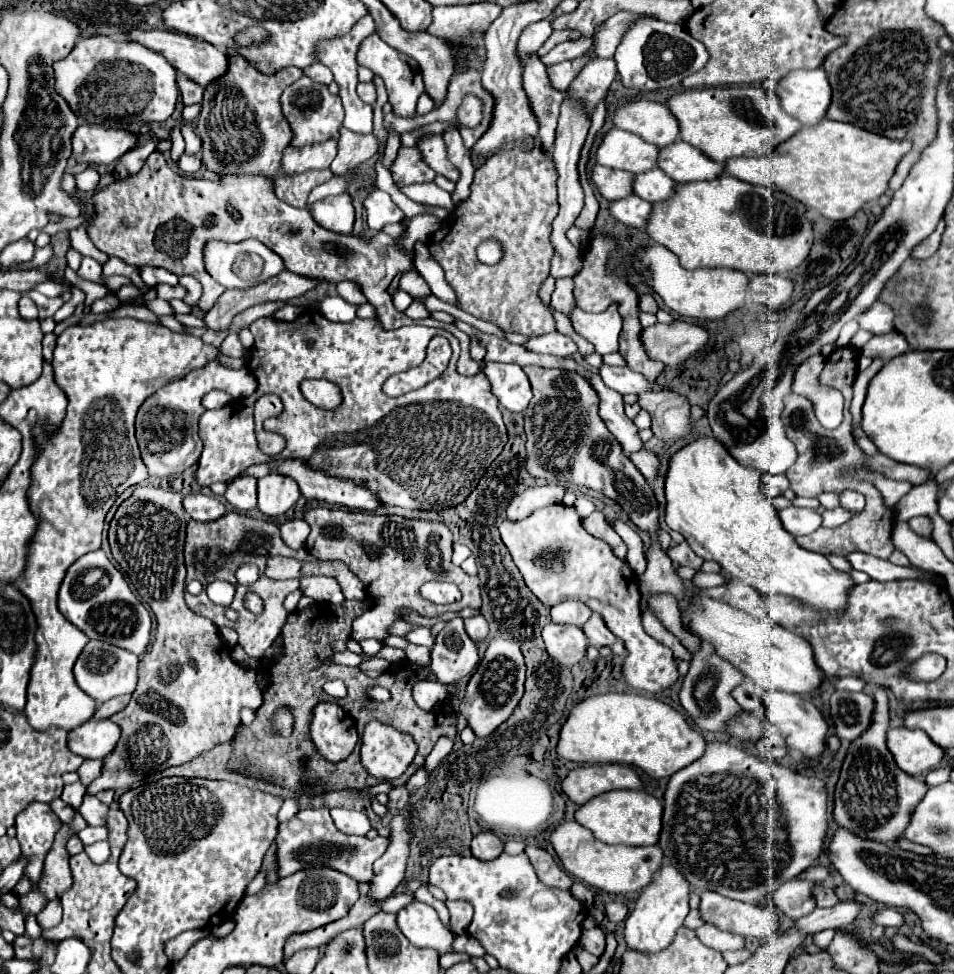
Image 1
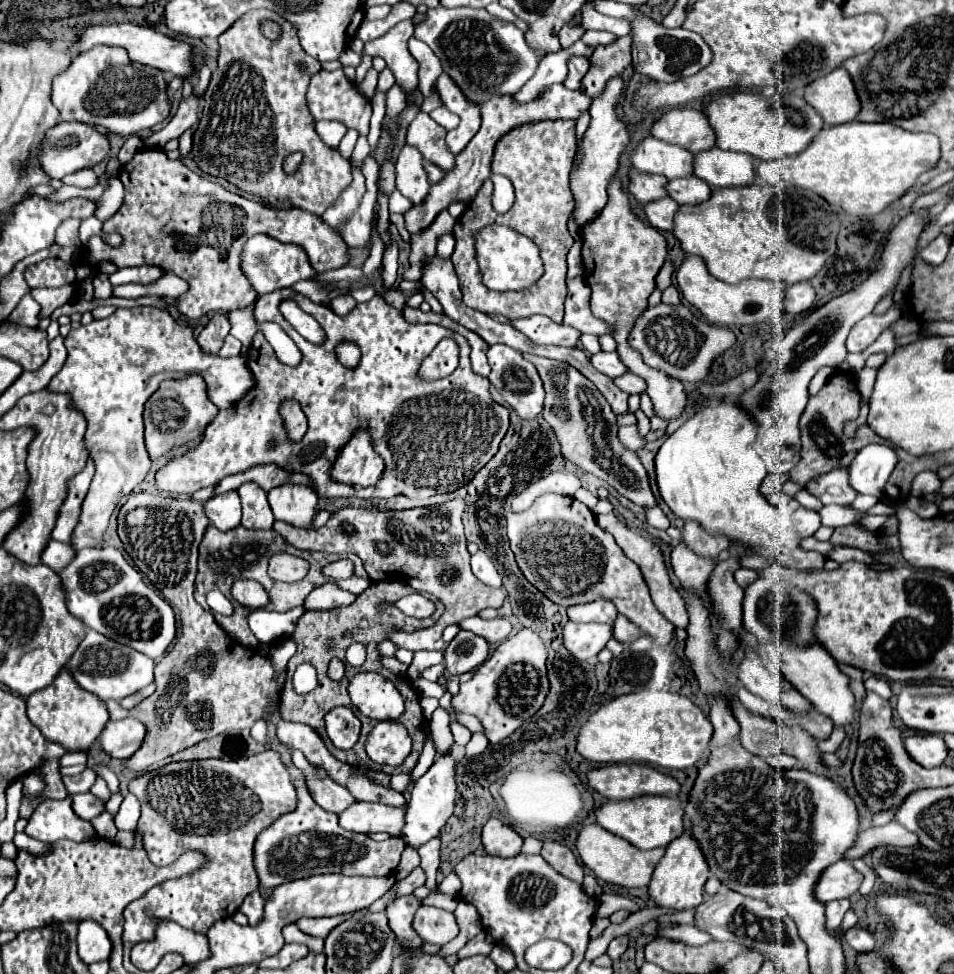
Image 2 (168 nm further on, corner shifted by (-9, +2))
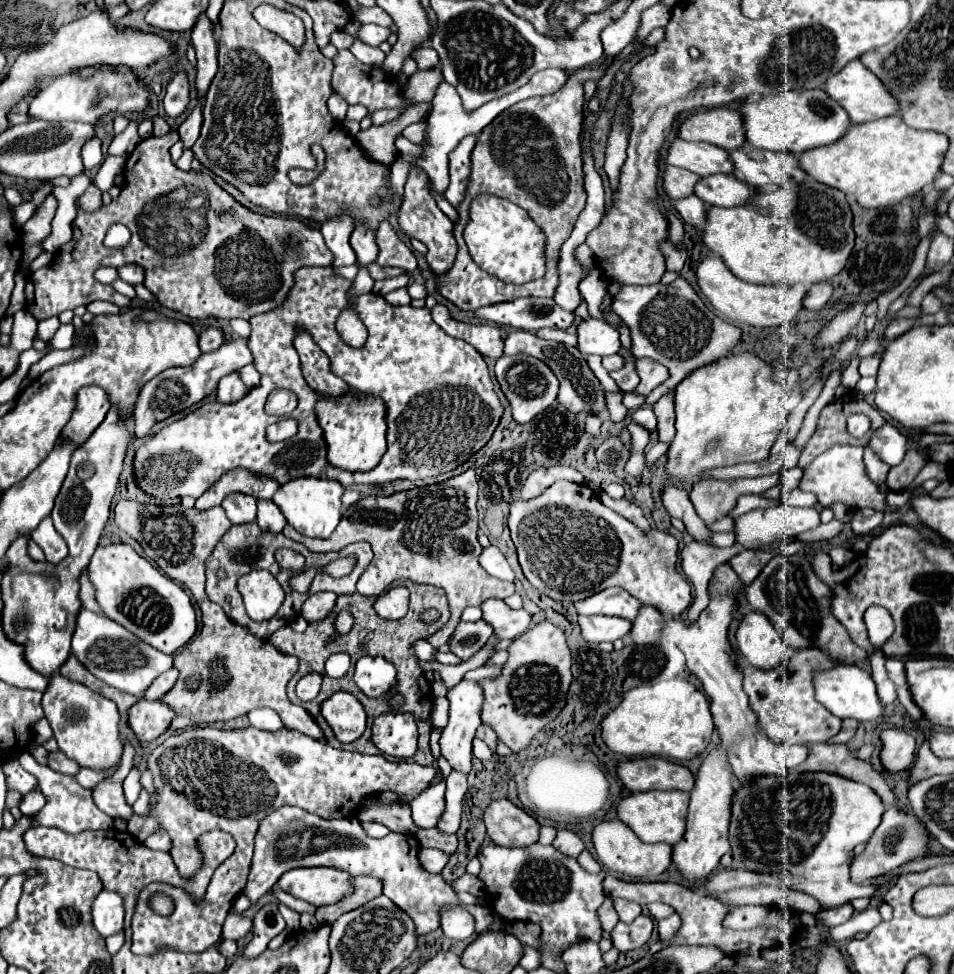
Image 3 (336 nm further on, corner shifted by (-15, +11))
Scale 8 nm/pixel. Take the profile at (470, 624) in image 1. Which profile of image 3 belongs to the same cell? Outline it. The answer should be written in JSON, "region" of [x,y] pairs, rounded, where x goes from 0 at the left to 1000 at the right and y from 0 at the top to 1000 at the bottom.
{"region":[[[512,615],[505,621],[507,638],[518,644],[522,656],[541,656],[556,644],[558,631],[551,625],[535,625],[526,615]]]}

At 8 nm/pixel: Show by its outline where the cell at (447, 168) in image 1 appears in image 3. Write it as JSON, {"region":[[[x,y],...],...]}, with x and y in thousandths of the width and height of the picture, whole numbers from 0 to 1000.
{"region":[[[438,124],[438,126],[428,128],[428,130],[421,134],[421,139],[423,139],[426,143],[430,143],[432,147],[442,145],[442,143],[444,143],[444,124]]]}

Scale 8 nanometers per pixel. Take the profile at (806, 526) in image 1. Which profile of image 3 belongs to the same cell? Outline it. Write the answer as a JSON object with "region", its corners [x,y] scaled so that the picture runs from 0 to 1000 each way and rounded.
{"region":[[[818,516],[813,521],[805,521],[805,523],[790,523],[780,527],[778,531],[771,533],[771,557],[776,557],[780,564],[795,564],[801,560],[807,560],[811,555],[826,555],[832,553],[834,549],[855,543],[860,539],[860,527],[857,523],[849,521],[828,521],[824,516]]]}

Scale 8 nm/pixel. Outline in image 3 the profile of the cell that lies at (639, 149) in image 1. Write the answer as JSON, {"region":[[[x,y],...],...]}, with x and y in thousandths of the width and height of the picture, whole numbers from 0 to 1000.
{"region":[[[709,143],[704,147],[700,167],[721,174],[734,182],[748,178],[769,178],[769,167],[765,165],[765,157],[761,153],[742,147],[723,147],[717,143]]]}

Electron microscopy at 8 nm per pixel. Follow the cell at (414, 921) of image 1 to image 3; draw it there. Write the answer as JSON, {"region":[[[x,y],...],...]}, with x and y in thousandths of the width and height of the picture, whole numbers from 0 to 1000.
{"region":[[[472,929],[470,933],[463,933],[463,954],[470,964],[484,966],[495,962],[497,956],[497,941],[482,929]]]}

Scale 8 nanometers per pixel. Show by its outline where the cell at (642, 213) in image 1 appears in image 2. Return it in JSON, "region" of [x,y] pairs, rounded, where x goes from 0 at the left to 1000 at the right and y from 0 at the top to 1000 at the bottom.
{"region":[[[694,203],[694,205],[686,205],[673,211],[679,228],[694,238],[702,238],[704,236],[704,224],[711,216],[711,209],[704,203]]]}

